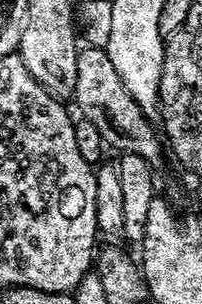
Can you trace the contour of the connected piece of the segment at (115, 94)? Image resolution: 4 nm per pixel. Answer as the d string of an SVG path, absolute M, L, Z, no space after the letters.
M85 46L77 52L77 55L78 81L73 98L80 107L79 114L94 123L103 142L109 148L112 146L118 149L117 151L138 155L150 164L157 164L162 149L164 150L161 138L159 141L153 127L145 120L147 119L145 114L122 85L107 50Z

